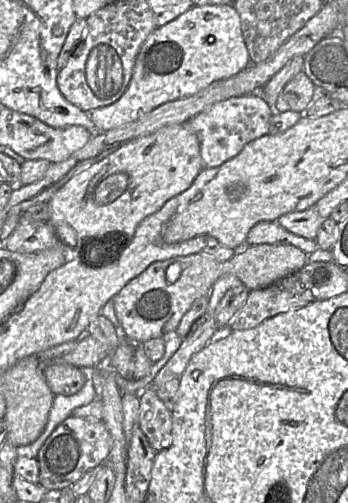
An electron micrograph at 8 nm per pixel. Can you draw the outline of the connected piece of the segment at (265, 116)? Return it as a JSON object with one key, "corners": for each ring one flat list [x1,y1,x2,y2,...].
{"corners":[[247,94,215,103,186,122,196,133,204,168,214,168,238,155,246,144,269,134,274,109,259,94]]}

